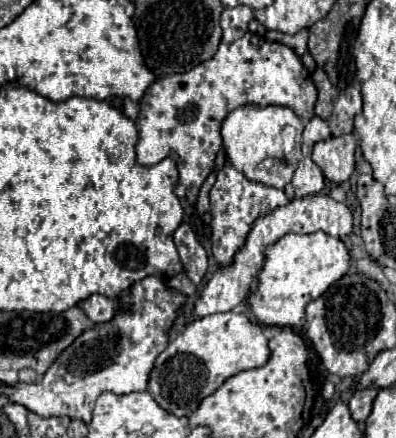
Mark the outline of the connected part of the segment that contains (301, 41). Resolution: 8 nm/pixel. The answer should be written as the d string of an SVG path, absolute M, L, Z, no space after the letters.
M303 29L297 34L291 34L291 36L289 34L281 34L281 32L267 32L265 38L273 40L273 42L281 42L281 44L293 48L297 52L297 56L303 56L305 50L307 50L309 32L307 29Z

